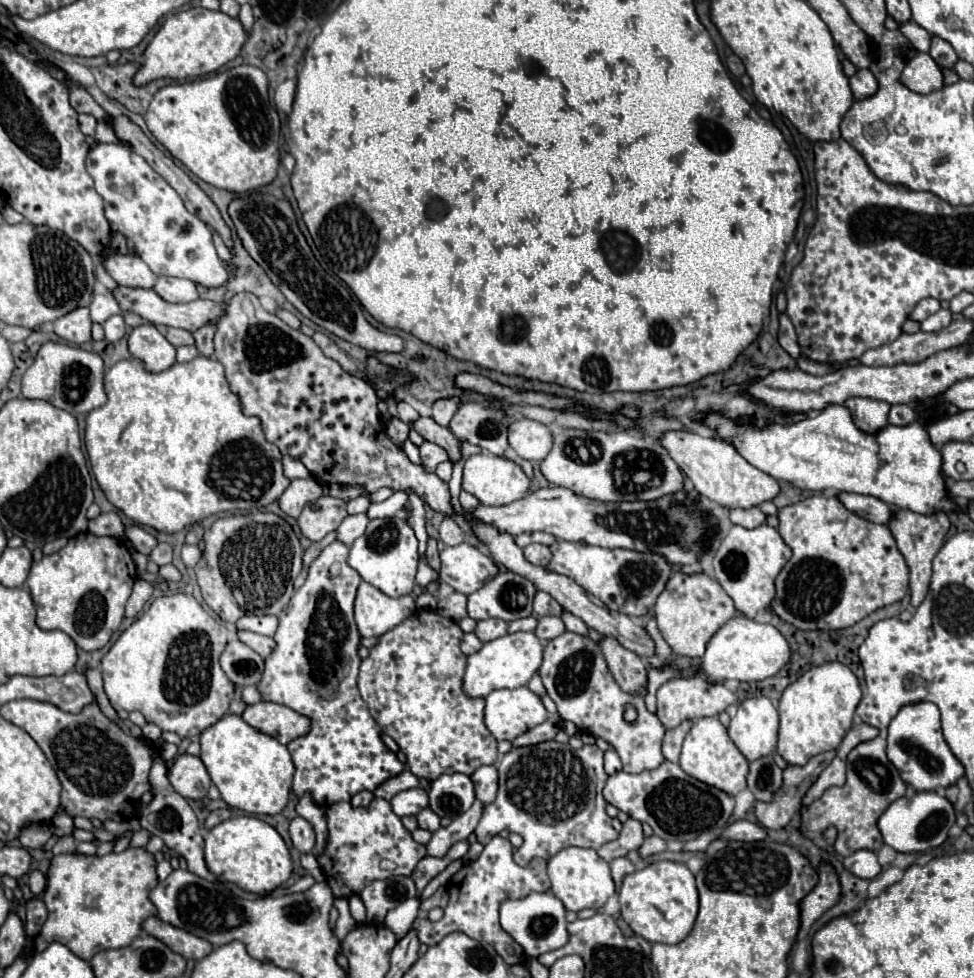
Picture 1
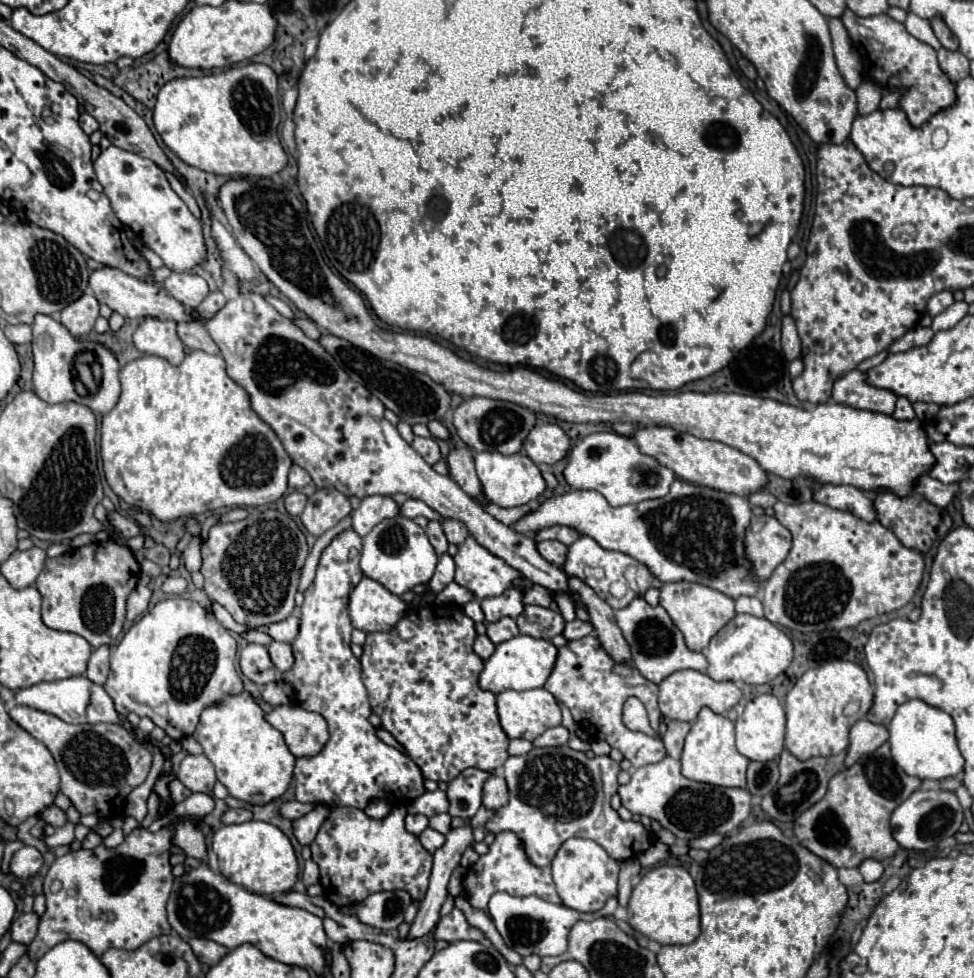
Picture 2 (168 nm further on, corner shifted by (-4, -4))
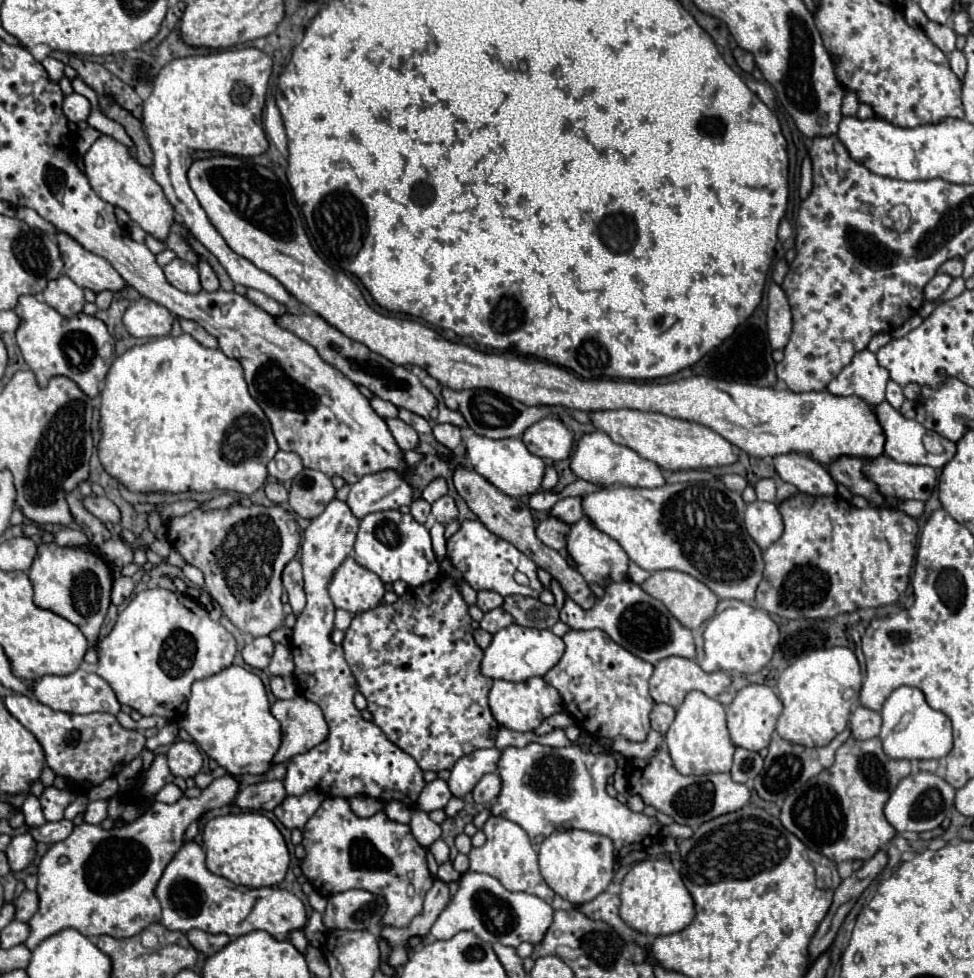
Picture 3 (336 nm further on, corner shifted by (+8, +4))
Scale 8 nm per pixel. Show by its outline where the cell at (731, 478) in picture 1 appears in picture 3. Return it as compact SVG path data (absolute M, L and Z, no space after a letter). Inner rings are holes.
M596 410L590 412L590 422L596 430L606 432L616 444L624 444L636 450L642 458L656 462L660 468L670 472L676 470L698 470L698 468L714 468L724 464L734 464L738 460L732 444L698 422L686 422L680 418L670 418L658 412L642 412L642 410Z

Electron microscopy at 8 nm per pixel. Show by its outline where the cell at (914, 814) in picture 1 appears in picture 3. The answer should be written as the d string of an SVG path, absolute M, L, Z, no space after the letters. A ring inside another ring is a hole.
M920 770L918 774L910 774L898 782L896 790L892 792L890 800L886 802L884 814L886 814L886 820L896 828L896 832L934 830L942 824L942 820L946 818L946 812L952 808L954 794L956 794L956 790L944 778L940 778L932 772Z

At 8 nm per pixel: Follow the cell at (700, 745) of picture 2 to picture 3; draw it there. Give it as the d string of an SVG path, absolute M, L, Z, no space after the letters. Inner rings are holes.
M694 690L686 694L684 702L676 708L676 718L666 732L666 746L674 768L680 774L714 774L714 772L730 772L734 744L728 736L724 706Z

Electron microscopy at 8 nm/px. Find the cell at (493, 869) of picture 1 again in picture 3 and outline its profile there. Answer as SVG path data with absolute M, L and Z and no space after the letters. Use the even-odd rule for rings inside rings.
M490 816L486 820L486 824L482 826L482 832L486 834L488 840L482 848L470 850L470 854L468 854L470 870L496 876L496 878L500 878L502 886L506 886L510 892L528 892L550 904L554 900L554 892L544 882L544 878L538 870L538 856L536 856L536 850L532 848L528 834L518 824L514 824L506 818L498 818L498 816ZM550 892L552 892L552 896L550 896Z

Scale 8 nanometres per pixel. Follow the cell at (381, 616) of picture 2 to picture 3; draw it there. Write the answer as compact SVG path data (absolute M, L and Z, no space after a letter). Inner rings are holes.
M348 556L330 580L330 598L336 608L352 614L376 608L384 596L384 582Z

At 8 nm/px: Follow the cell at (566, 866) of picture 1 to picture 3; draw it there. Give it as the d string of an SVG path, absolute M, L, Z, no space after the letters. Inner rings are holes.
M558 830L552 832L538 848L540 872L546 884L572 904L594 900L602 894L614 876L614 844L610 838L586 830Z

